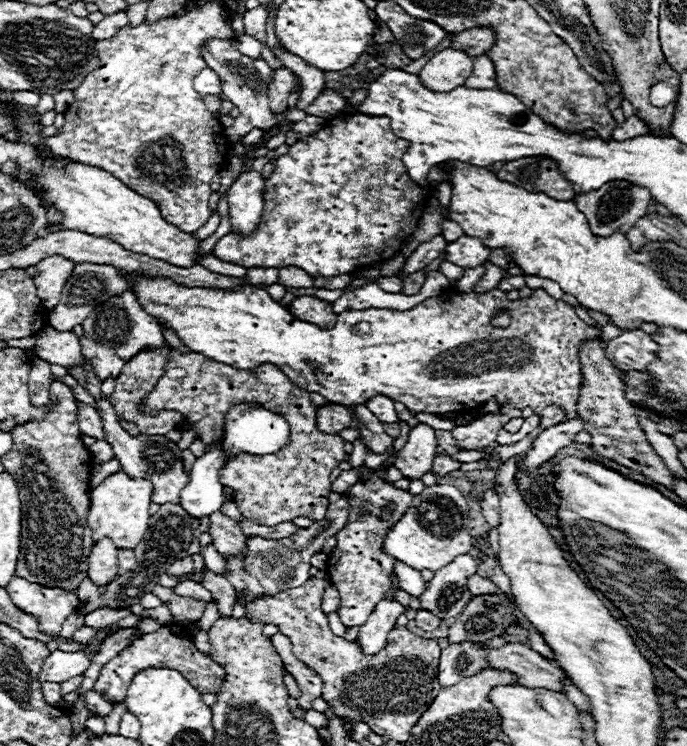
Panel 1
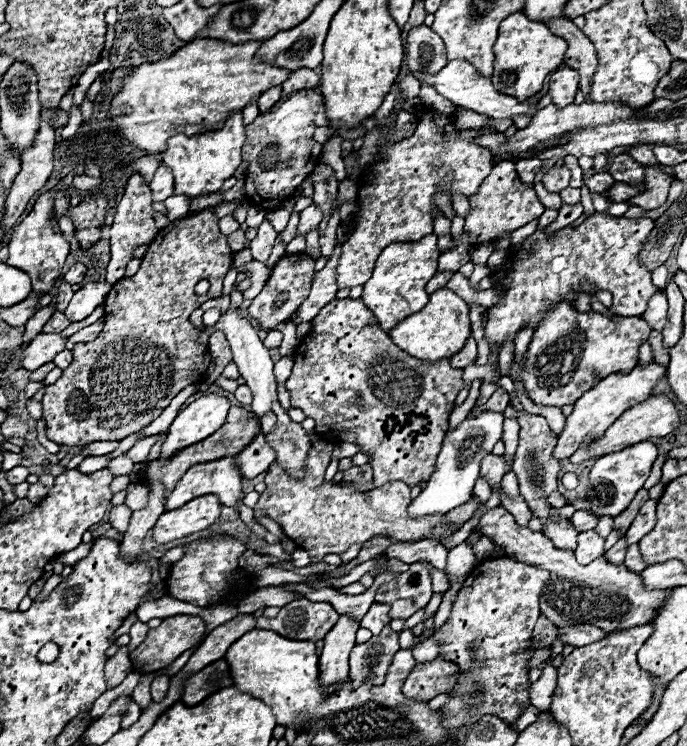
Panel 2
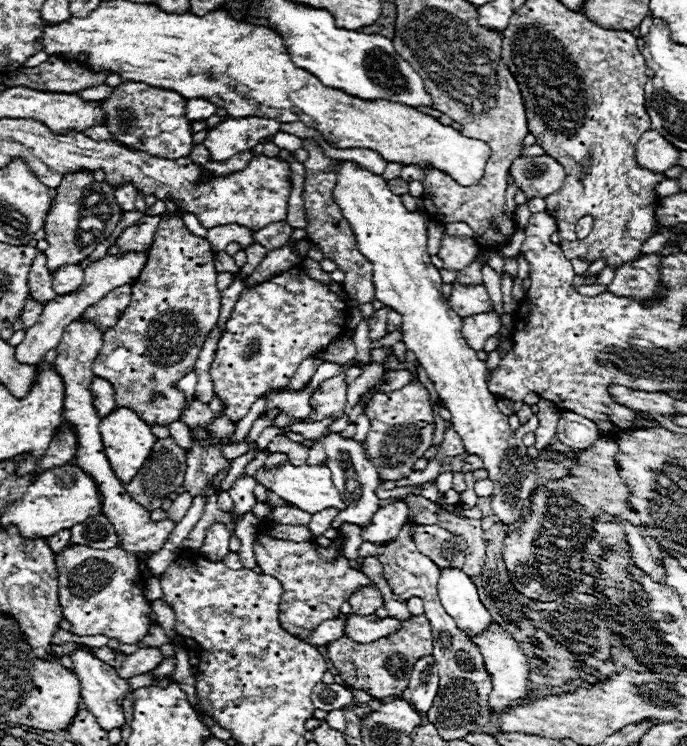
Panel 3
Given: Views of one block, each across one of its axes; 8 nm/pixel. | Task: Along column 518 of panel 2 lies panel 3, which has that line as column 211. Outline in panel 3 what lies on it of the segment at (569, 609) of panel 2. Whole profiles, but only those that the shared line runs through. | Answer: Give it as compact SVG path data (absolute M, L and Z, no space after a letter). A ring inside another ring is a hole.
M218 522L214 526L210 526L206 530L206 538L204 538L204 546L200 548L200 554L204 558L210 558L210 562L220 562L226 558L228 550L228 538L230 538L230 530Z

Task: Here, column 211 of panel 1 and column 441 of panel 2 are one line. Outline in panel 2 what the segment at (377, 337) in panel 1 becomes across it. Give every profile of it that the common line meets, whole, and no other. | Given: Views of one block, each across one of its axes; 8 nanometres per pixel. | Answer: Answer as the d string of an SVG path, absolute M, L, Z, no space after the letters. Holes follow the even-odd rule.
M448 288L436 290L430 294L430 302L420 312L406 316L388 334L398 348L402 348L404 352L418 360L436 362L442 358L452 358L452 354L456 354L460 346L464 346L464 338L468 338L470 334L468 304Z

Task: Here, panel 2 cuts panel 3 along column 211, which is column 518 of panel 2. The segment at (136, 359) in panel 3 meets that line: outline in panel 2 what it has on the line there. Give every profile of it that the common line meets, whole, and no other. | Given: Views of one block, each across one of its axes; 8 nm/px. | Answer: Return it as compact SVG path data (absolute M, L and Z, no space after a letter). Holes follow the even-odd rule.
M594 214L590 218L586 218L578 228L574 226L566 226L558 232L554 232L552 236L548 236L548 230L536 230L532 236L528 236L506 260L504 264L490 276L492 278L492 290L498 296L498 304L488 308L488 322L484 328L484 340L488 340L490 346L490 354L488 354L488 362L484 366L478 366L476 362L468 364L464 368L464 384L470 386L474 380L484 382L492 382L496 384L496 360L498 354L504 346L506 340L514 340L516 334L522 328L536 328L546 314L560 302L568 302L568 296L582 292L582 282L590 282L592 284L592 292L598 290L608 290L614 296L614 306L610 308L614 314L618 316L640 316L644 314L648 300L656 294L656 288L650 280L650 272L644 270L638 264L636 254L640 252L640 246L644 244L648 232L652 230L654 220L652 218L640 218L640 220L632 220L632 218L614 218L614 216L606 216L606 214Z

